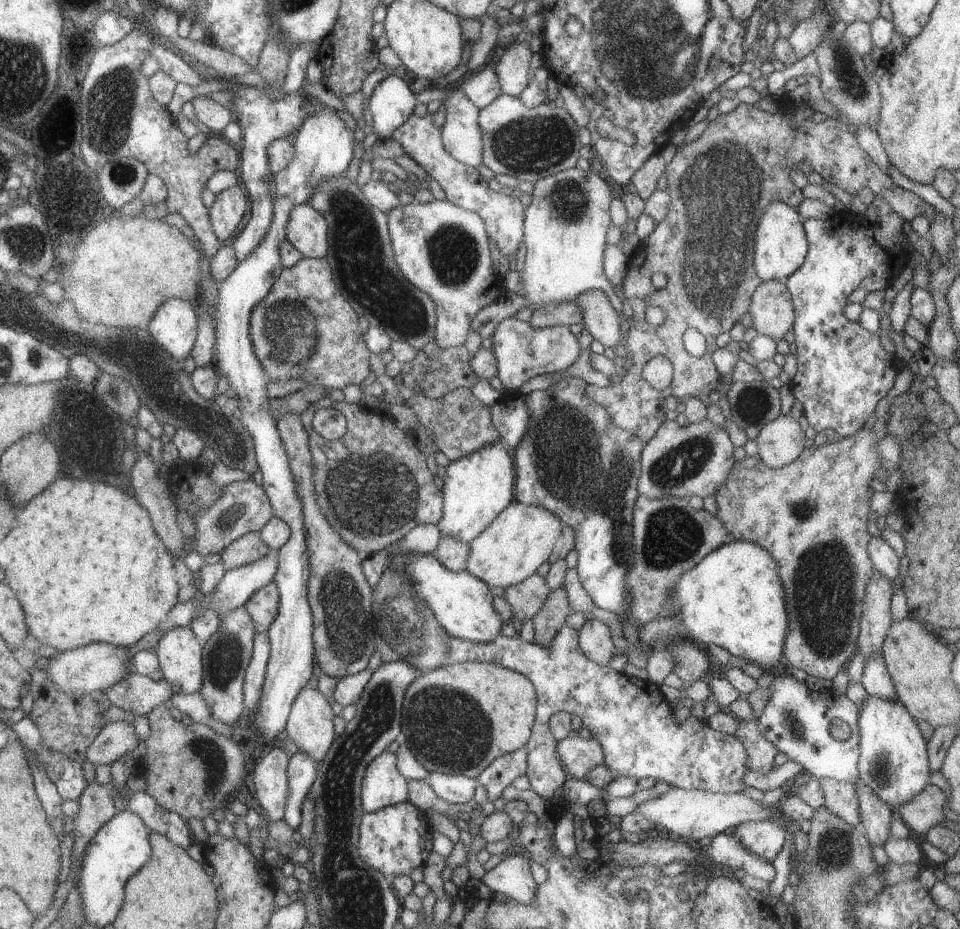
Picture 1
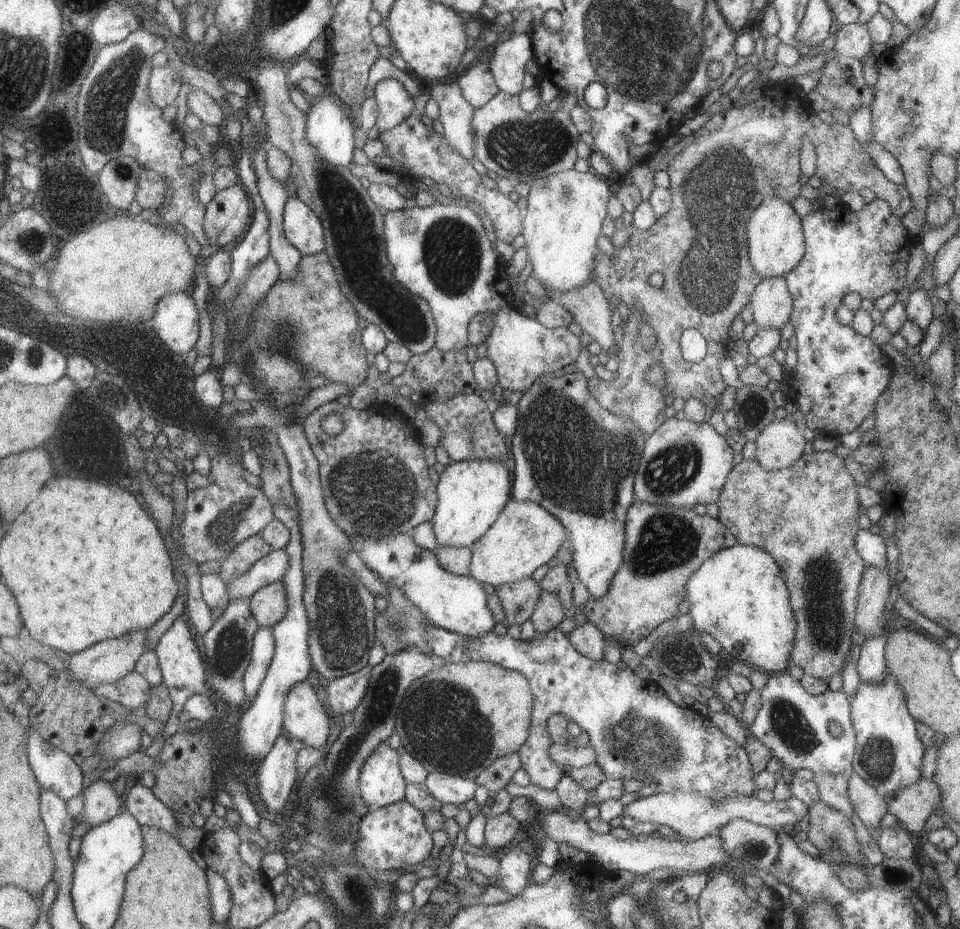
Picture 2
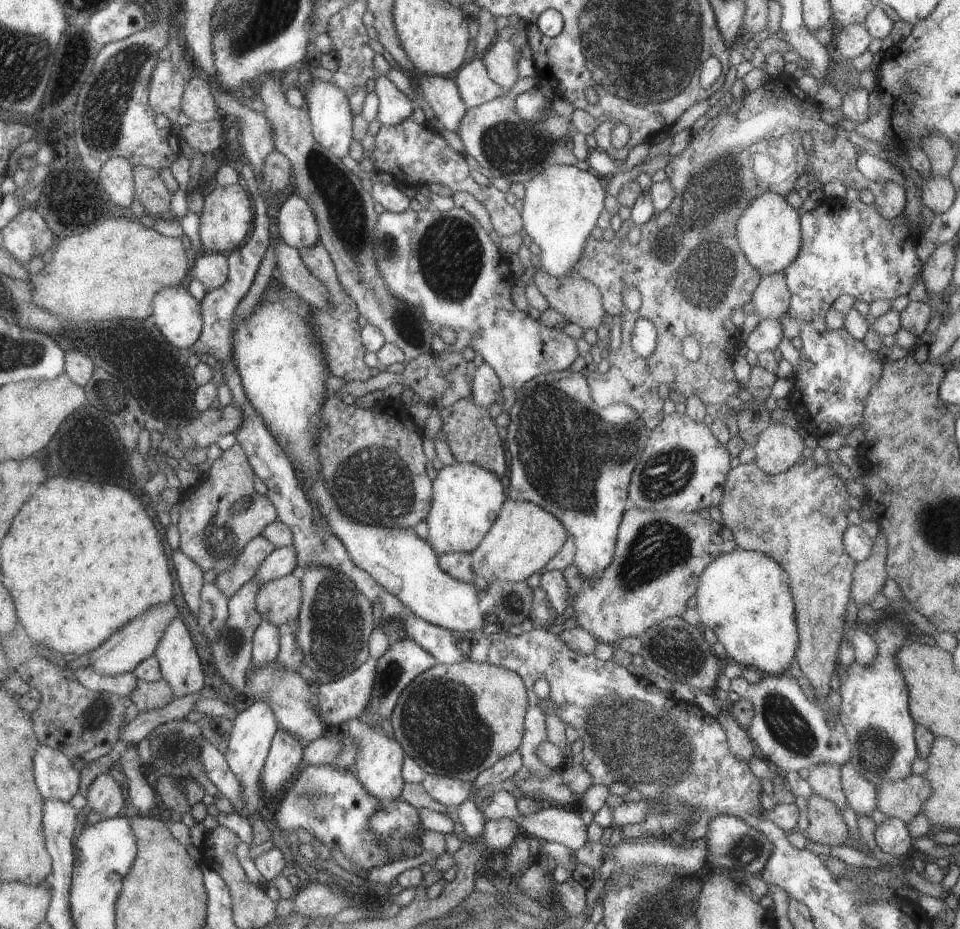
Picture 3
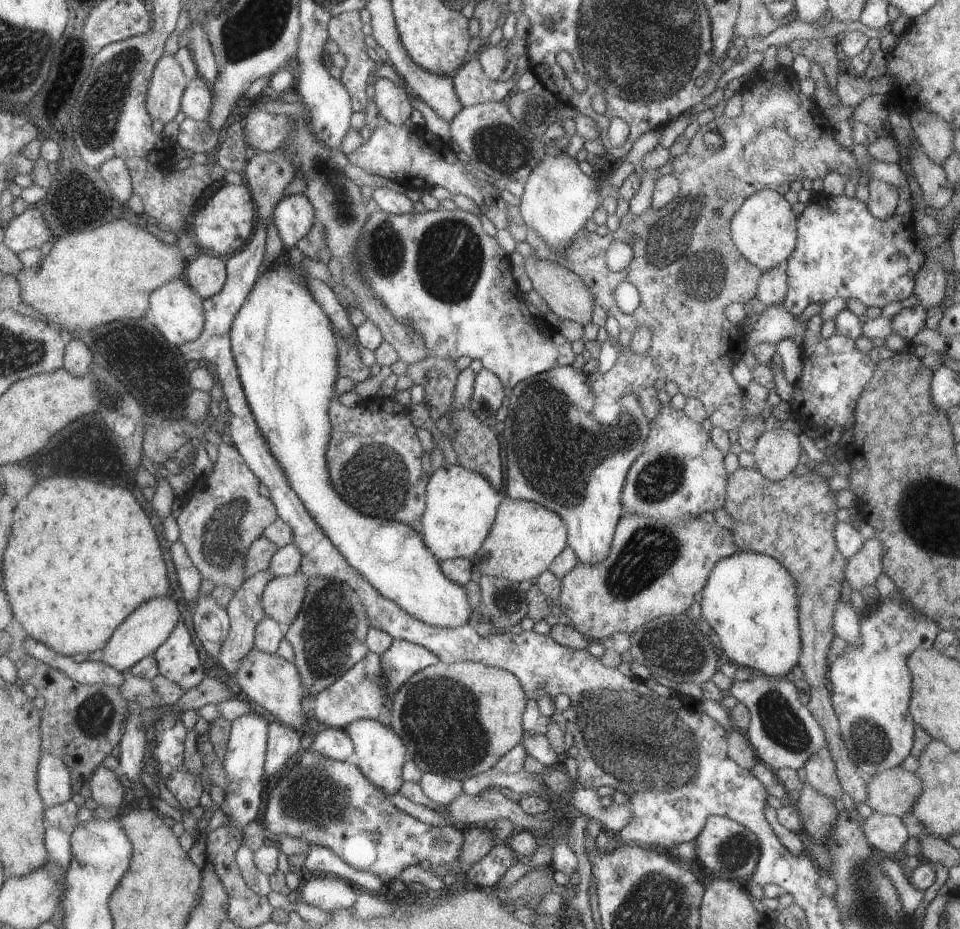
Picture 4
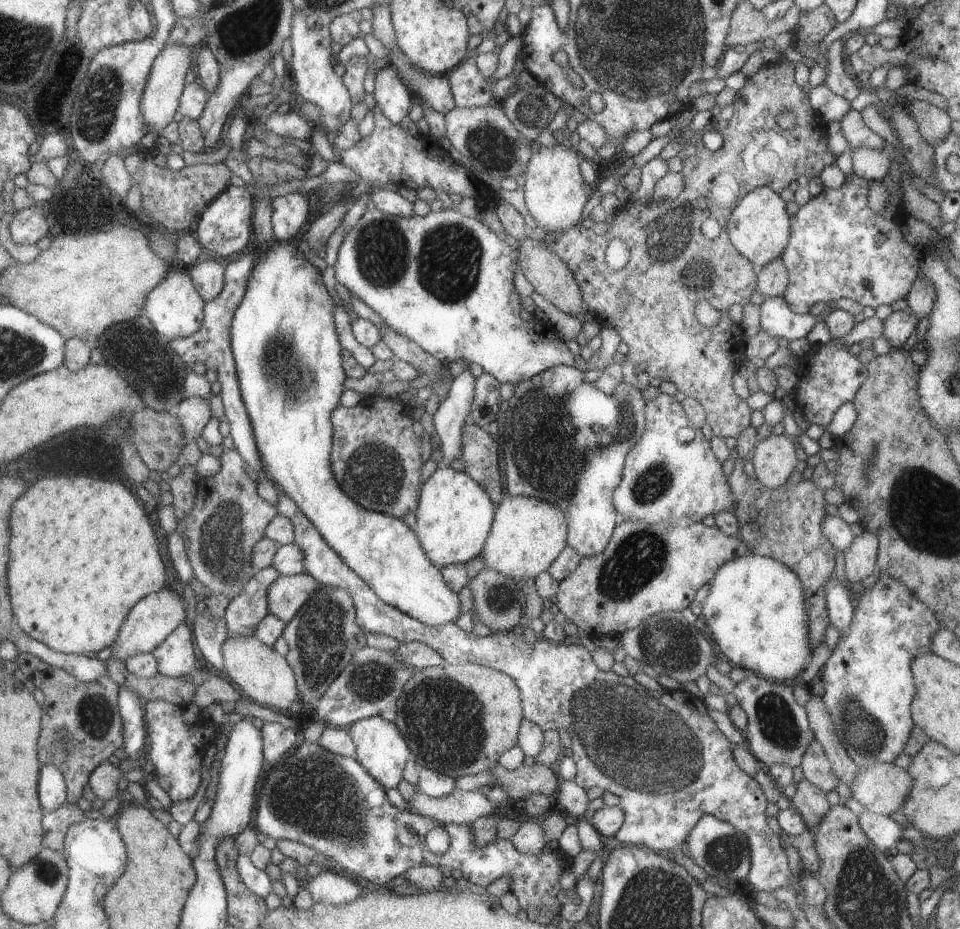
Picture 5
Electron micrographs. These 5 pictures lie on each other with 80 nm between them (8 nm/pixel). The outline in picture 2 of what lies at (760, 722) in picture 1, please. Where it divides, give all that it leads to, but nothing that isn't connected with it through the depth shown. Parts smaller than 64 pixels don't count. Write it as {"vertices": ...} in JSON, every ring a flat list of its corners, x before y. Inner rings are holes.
{"vertices":[[787,672,770,674,770,679,762,688,762,703,755,720,746,725,747,731,755,736,767,750,773,752,781,767,788,773,798,769,815,774,833,774,846,779,853,772,855,754,855,730,851,726,851,710,848,696,843,690,831,692,827,689,819,695,804,692,803,686],[833,720,839,724,841,734,831,736,827,724]]}

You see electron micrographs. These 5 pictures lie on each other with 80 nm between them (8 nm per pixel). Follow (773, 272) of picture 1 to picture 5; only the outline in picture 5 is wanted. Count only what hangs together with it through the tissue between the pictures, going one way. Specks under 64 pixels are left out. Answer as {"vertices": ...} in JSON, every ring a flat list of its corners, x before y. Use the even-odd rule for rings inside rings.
{"vertices":[[769,186,753,188,747,192,733,210,727,222,727,235,731,245,739,255,751,264,765,266,771,260,779,258,789,240,789,216,785,202]]}

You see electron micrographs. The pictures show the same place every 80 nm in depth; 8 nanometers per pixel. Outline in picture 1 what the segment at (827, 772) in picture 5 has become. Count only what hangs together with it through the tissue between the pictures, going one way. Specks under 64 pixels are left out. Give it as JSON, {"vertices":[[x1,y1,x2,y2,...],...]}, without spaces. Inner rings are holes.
{"vertices":[[829,778,818,782,823,790,824,807,850,826,860,828,859,800,855,786]]}

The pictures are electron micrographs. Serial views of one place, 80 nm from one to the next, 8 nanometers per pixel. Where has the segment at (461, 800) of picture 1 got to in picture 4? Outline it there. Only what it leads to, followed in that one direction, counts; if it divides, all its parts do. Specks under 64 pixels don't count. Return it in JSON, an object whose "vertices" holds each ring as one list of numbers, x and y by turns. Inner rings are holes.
{"vertices":[[421,773,418,784,421,786,423,795,440,806,451,804,455,796,459,798,459,794,463,794,461,781,436,773]]}

